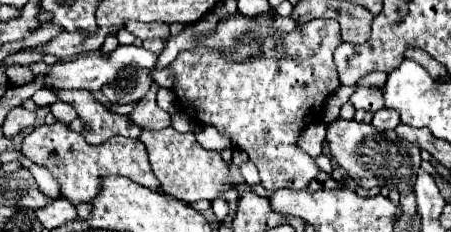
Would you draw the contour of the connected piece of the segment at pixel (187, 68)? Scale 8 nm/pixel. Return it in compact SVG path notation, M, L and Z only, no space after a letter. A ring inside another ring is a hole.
M313 19L305 23L301 29L286 33L281 41L275 41L273 37L267 37L261 41L264 55L261 59L233 63L223 61L217 57L217 53L191 53L181 51L177 59L169 65L169 69L175 73L173 81L173 93L179 99L179 109L189 115L197 125L213 125L217 131L231 139L235 149L241 149L249 155L249 159L257 165L261 185L269 191L291 187L291 189L305 189L319 173L315 159L307 155L299 145L301 131L311 125L319 113L325 99L339 87L337 69L333 63L333 51L341 43L339 23L331 19ZM271 48L287 48L284 53L278 53Z

